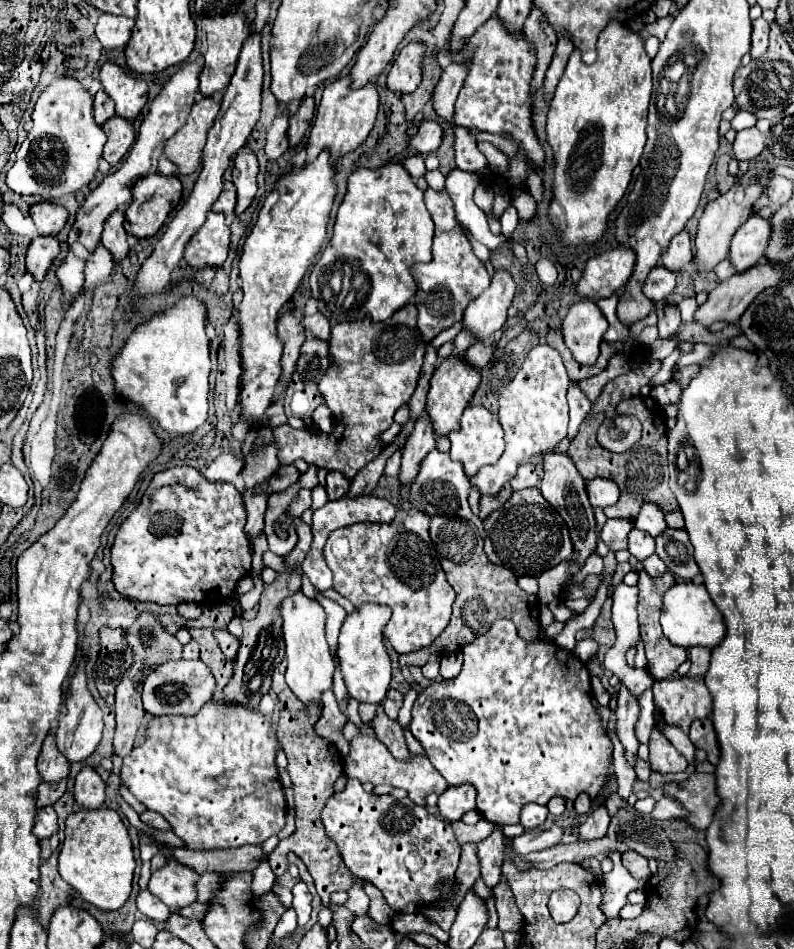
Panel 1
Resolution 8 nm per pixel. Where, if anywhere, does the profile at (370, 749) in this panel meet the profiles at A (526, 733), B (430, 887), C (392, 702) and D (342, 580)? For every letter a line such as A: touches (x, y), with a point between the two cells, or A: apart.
A: touches (436, 769)
B: touches (415, 803)
C: apart
D: apart

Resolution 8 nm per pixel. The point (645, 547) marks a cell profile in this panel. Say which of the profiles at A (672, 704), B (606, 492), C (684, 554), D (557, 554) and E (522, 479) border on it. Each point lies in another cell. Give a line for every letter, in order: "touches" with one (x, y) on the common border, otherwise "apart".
A: apart
B: apart
C: touches (655, 544)
D: apart
E: apart

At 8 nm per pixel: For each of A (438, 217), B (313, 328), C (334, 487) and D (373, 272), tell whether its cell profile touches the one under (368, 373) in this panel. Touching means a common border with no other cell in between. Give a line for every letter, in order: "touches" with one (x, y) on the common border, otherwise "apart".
A: touches (417, 322)
B: touches (330, 332)
C: touches (340, 473)
D: touches (370, 317)

